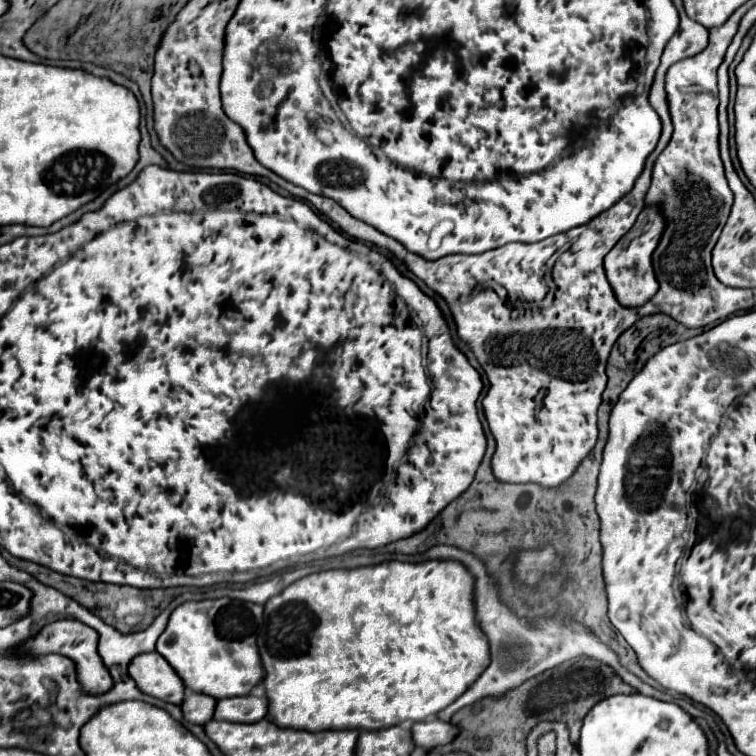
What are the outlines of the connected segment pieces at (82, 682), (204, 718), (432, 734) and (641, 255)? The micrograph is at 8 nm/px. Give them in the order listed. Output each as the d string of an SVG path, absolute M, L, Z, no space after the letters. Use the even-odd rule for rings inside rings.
M61 621L61 623L51 623L45 629L41 629L39 635L35 635L33 639L27 641L27 653L59 653L63 657L69 657L75 663L75 671L77 671L77 681L81 691L85 691L87 695L103 695L107 691L113 689L115 681L109 673L109 669L103 665L99 653L97 653L97 631L83 625L83 623L75 623L75 621Z
M189 693L181 705L185 721L195 723L195 725L209 723L213 719L215 707L217 707L217 701L209 695L201 695L201 693Z
M427 719L427 721L415 723L411 727L411 735L415 739L415 745L433 749L437 745L451 743L459 735L459 727L441 719Z
M657 205L653 207L645 207L635 225L627 231L625 237L621 237L617 241L617 245L607 253L605 257L605 271L607 271L607 279L619 299L621 305L625 307L637 307L641 303L645 303L649 297L653 297L659 289L659 283L655 279L655 273L653 273L653 265L651 265L651 255L661 239L665 231L665 219L663 219L663 213L661 209L657 209Z

